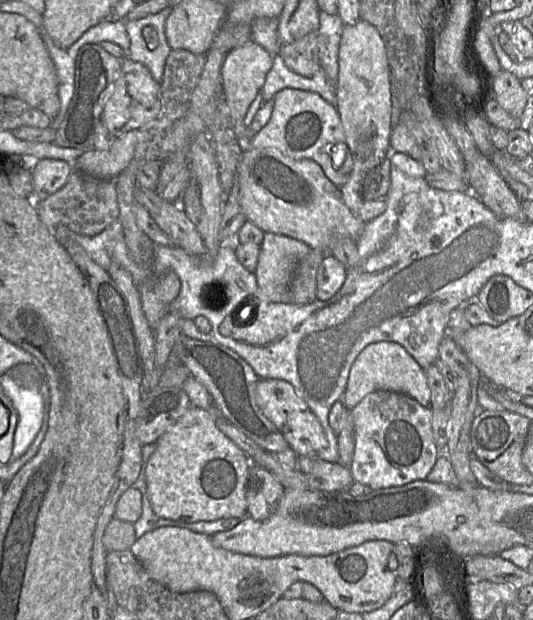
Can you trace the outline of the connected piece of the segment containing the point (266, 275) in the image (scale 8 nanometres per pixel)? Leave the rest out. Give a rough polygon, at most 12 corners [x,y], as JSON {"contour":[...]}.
{"contour":[[266,232],[254,273],[260,299],[290,303],[294,269],[310,250]]}

